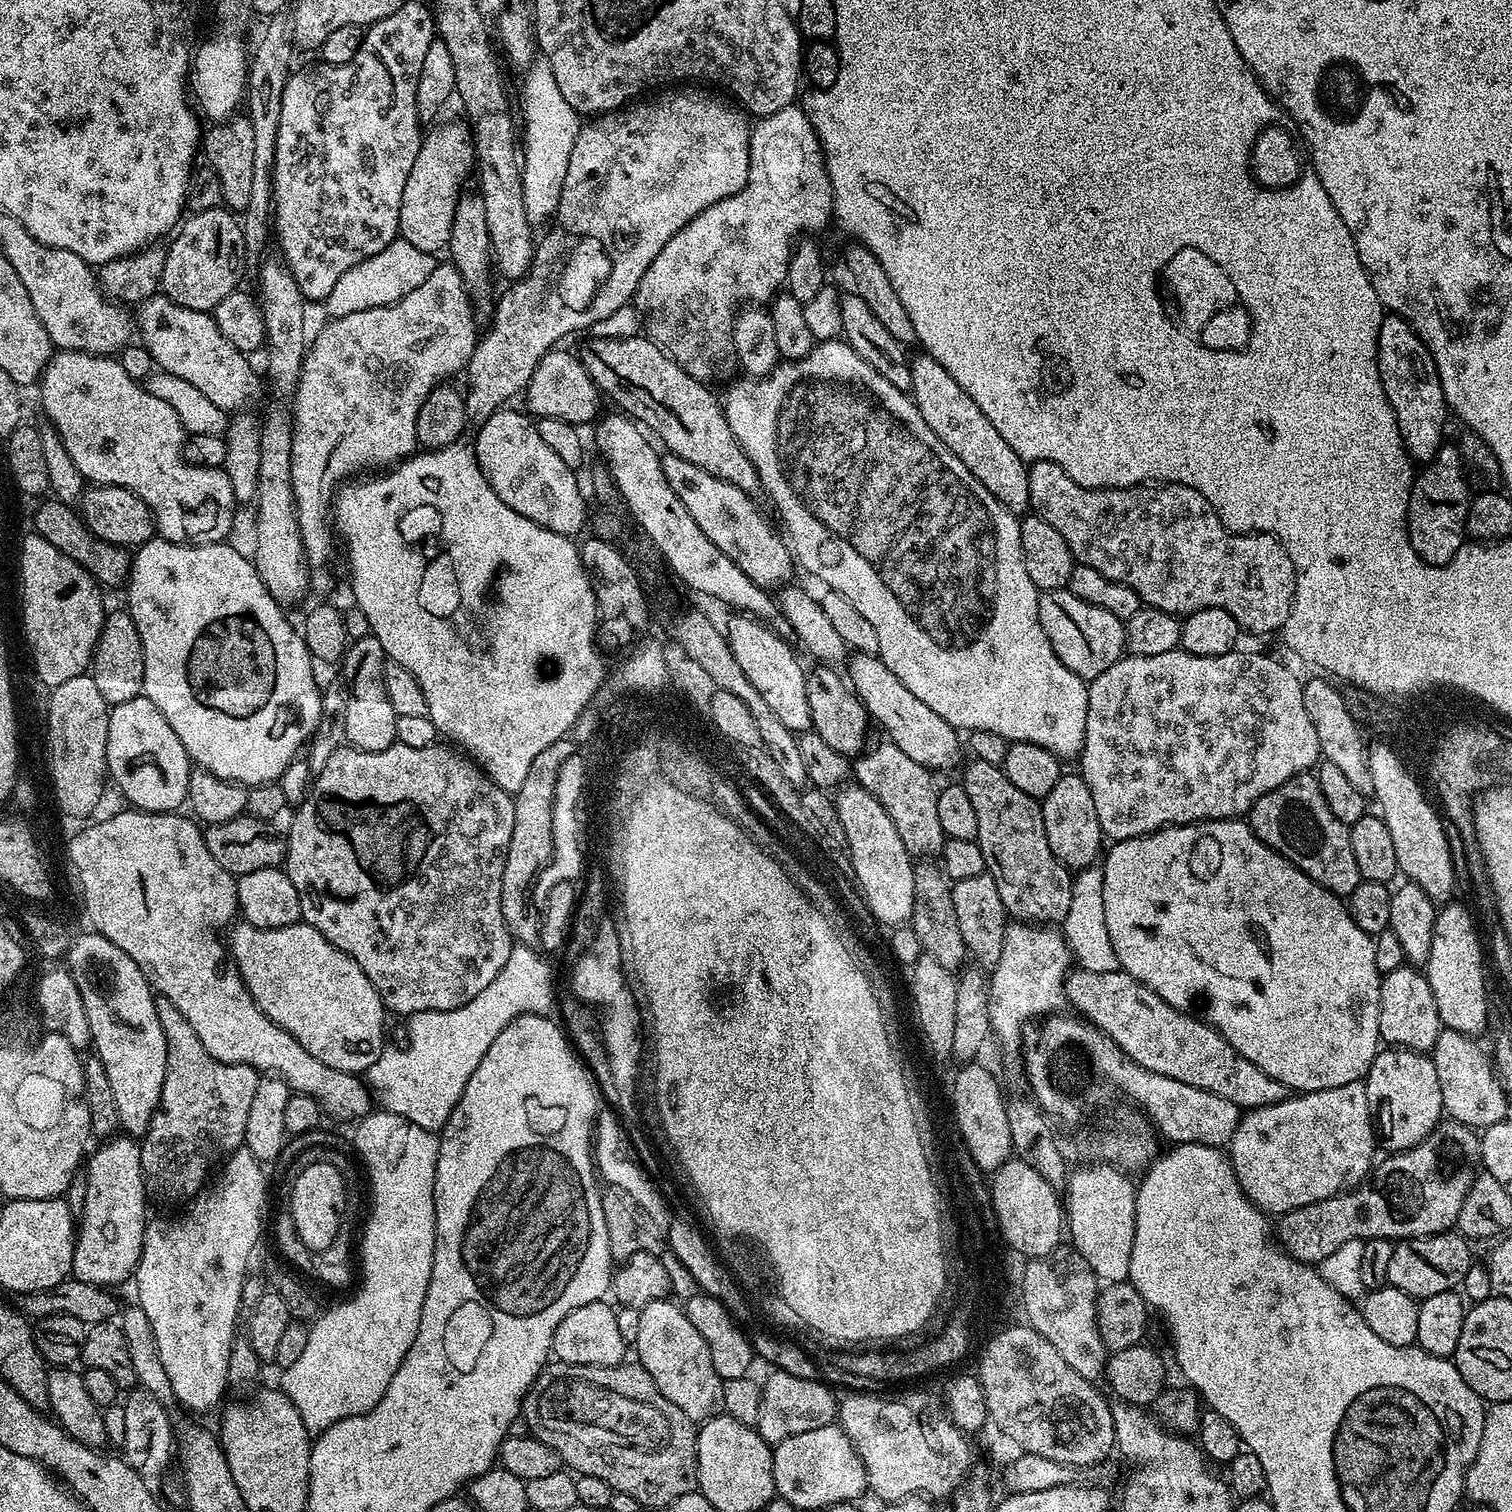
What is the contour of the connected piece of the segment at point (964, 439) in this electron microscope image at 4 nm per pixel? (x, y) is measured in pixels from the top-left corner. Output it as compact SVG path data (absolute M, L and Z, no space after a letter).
M913 355L910 360L910 378L912 386L910 395L913 402L918 406L918 414L922 414L922 419L926 421L926 426L934 430L934 434L940 439L948 449L1006 506L1010 511L1017 514L1024 514L1029 511L1030 505L1030 482L1028 481L1028 464L1010 446L1006 446L1002 434L994 430L990 423L990 418L978 410L978 402L946 374L943 366L938 366L938 362L930 355Z

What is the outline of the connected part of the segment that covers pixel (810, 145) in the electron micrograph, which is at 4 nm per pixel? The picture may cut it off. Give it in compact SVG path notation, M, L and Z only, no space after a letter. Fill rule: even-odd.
M803 107L783 108L769 116L759 117L751 125L751 135L748 137L748 157L750 158L750 170L748 171L748 181L744 189L722 202L714 202L705 212L695 216L686 226L682 226L682 230L678 230L678 234L674 234L674 238L670 238L670 242L666 242L666 246L662 246L658 258L654 258L654 262L650 262L646 274L642 274L642 282L638 282L638 290L634 297L634 307L642 317L642 324L647 335L655 340L672 359L678 362L678 366L682 366L682 370L686 370L686 374L690 374L695 380L705 382L724 380L731 374L732 368L734 372L736 351L732 345L732 324L736 321L738 309L745 302L751 302L756 306L767 305L773 295L779 293L785 287L788 279L788 259L797 237L801 233L816 234L812 232L822 231L827 226L828 220L830 224L834 216L832 210L832 183L824 165L824 151L820 149L820 140L816 136L814 126L806 118Z

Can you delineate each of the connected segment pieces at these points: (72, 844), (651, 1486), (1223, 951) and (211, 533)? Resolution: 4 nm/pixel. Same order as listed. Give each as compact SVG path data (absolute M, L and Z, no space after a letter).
M125 810L120 814L116 814L114 818L89 823L89 828L82 829L81 832L69 842L68 856L72 859L73 866L76 867L77 878L80 879L81 890L79 888L79 891L82 893L82 908L86 916L88 912L89 918L92 919L91 927L99 932L100 935L105 936L110 942L114 942L114 946L118 946L118 950L122 950L126 954L130 954L130 958L134 958L138 970L142 970L142 974L148 980L149 984L152 985L153 989L155 989L159 995L165 996L170 1002L174 1002L178 1014L182 1014L182 1018L186 1018L186 1022L190 1022L190 1026L194 1026L194 1034L198 1034L198 1042L202 1042L202 1046L206 1046L206 1050L210 1050L210 1054L214 1058L218 1058L218 1062L245 1064L246 1066L255 1068L256 1071L261 1074L275 1074L279 1076L281 1080L286 1081L292 1092L301 1092L317 1100L320 1103L321 1109L323 1109L327 1115L329 1112L334 1119L352 1120L351 1122L359 1121L360 1117L367 1116L374 1108L374 1096L367 1083L365 1083L359 1075L343 1072L342 1070L334 1070L334 1066L326 1066L324 1063L318 1062L318 1058L314 1058L306 1050L302 1050L300 1043L296 1041L285 1028L281 1028L279 1024L275 1024L254 1002L250 990L244 984L239 970L236 969L235 960L230 958L230 952L226 947L225 941L223 944L223 942L216 937L216 928L226 927L225 929L227 929L229 925L237 919L237 877L231 876L226 870L222 870L222 866L218 866L218 862L214 862L214 854L210 854L210 850L206 850L206 842L204 841L204 833L201 825L197 823L191 815L180 815L184 814L177 814L176 812Z
M549 1362L524 1395L522 1420L528 1423L527 1431L556 1451L573 1473L602 1478L613 1492L630 1494L645 1509L662 1510L670 1502L697 1491L697 1425L661 1394L654 1386L654 1378L639 1363L625 1362L607 1368Z
M1233 818L1230 820L1199 820L1197 824L1177 824L1170 828L1160 828L1157 832L1151 832L1145 836L1138 838L1130 838L1129 840L1117 840L1111 845L1112 849L1107 852L1102 860L1104 869L1104 877L1102 878L1102 910L1106 910L1106 934L1110 934L1110 946L1114 946L1114 954L1118 958L1120 968L1129 972L1133 978L1140 984L1144 984L1150 990L1154 990L1154 994L1158 994L1158 998L1162 998L1170 1006L1181 1010L1191 1009L1191 1004L1195 1000L1208 1000L1208 1016L1207 1023L1211 1024L1216 1031L1220 1032L1222 1038L1232 1049L1238 1054L1242 1054L1242 1058L1246 1058L1250 1062L1254 1062L1254 1066L1258 1066L1258 1070L1262 1070L1270 1078L1274 1078L1278 1082L1282 1082L1293 1093L1317 1092L1318 1090L1330 1090L1334 1086L1346 1086L1346 1082L1354 1082L1355 1080L1363 1080L1368 1075L1370 1066L1374 1062L1376 1053L1381 1051L1382 1041L1380 1039L1380 1027L1378 1026L1378 1018L1380 1017L1380 981L1382 974L1378 970L1378 964L1374 962L1374 946L1375 939L1368 935L1366 930L1362 930L1362 926L1358 926L1358 922L1354 922L1354 918L1348 912L1348 905L1341 897L1336 896L1330 890L1326 890L1322 886L1318 886L1318 882L1314 882L1302 870L1298 870L1298 866L1294 866L1286 858L1282 858L1282 854L1278 854L1270 846L1266 846L1266 842L1262 842L1254 834L1254 830L1243 819Z
M57 351L49 360L48 365L44 367L44 375L38 381L39 388L40 404L44 407L45 414L48 415L47 423L55 428L62 438L66 452L70 454L74 466L78 466L78 470L84 475L85 481L89 485L113 484L114 486L122 486L138 498L142 498L142 502L146 502L146 506L152 511L152 517L156 519L157 533L171 544L219 544L227 537L224 535L232 528L232 511L237 511L238 508L234 494L230 490L230 478L224 473L223 467L205 468L198 464L190 464L184 459L182 445L186 439L186 433L178 414L174 414L174 410L167 402L162 402L162 398L154 398L154 394L150 394L141 381L135 380L130 374L126 374L126 370L120 364L119 359L108 354Z

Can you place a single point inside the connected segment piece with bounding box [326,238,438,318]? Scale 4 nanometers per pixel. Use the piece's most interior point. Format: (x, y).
(386, 277)

